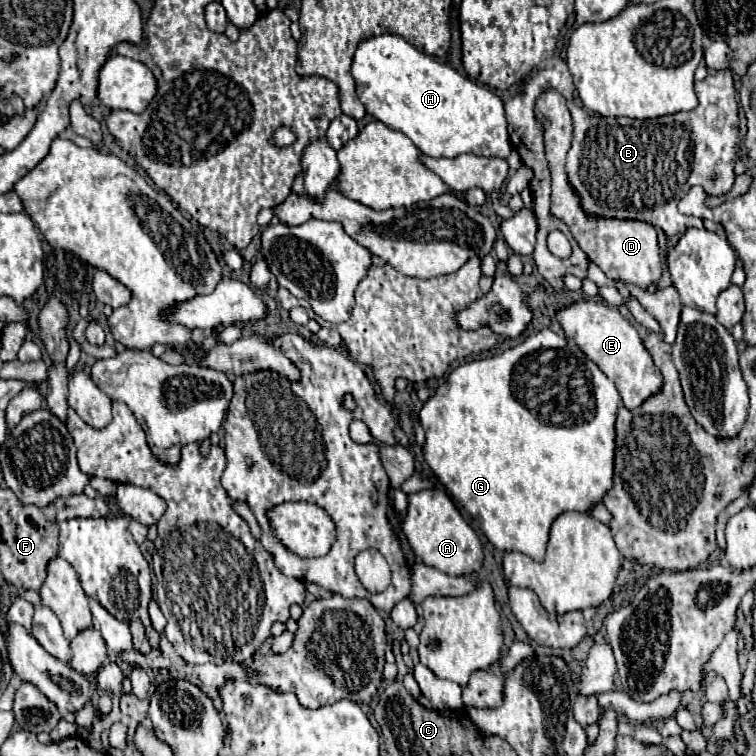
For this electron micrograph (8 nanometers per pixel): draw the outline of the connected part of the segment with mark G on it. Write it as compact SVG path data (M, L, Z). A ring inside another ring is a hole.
M544 328L528 336L522 344L502 352L500 356L464 362L450 372L446 382L438 386L434 396L428 398L418 412L420 424L426 432L422 454L424 454L426 464L438 478L438 482L444 484L450 496L462 504L462 508L472 516L472 520L478 524L478 528L482 530L482 534L488 538L488 542L494 548L518 550L518 552L532 556L536 562L542 562L544 552L546 552L548 532L550 532L554 518L566 512L566 506L578 506L578 512L588 512L590 506L600 502L602 494L610 490L610 482L614 476L614 420L616 420L616 410L620 404L622 404L622 398L614 382L590 358L586 358L586 354L576 344L570 344L566 338L554 334L550 328Z

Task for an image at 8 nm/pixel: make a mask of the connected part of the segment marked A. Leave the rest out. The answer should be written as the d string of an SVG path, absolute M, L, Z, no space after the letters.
M442 488L408 494L408 510L402 516L402 532L406 534L416 558L440 572L446 572L450 576L464 576L482 566L484 554L476 532L462 518L462 514Z

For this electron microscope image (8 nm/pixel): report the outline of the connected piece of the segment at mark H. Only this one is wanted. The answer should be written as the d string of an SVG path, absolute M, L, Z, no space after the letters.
M398 34L360 40L352 60L352 78L366 112L388 128L406 134L422 154L434 158L476 154L506 160L512 152L500 96L488 86L422 54Z

